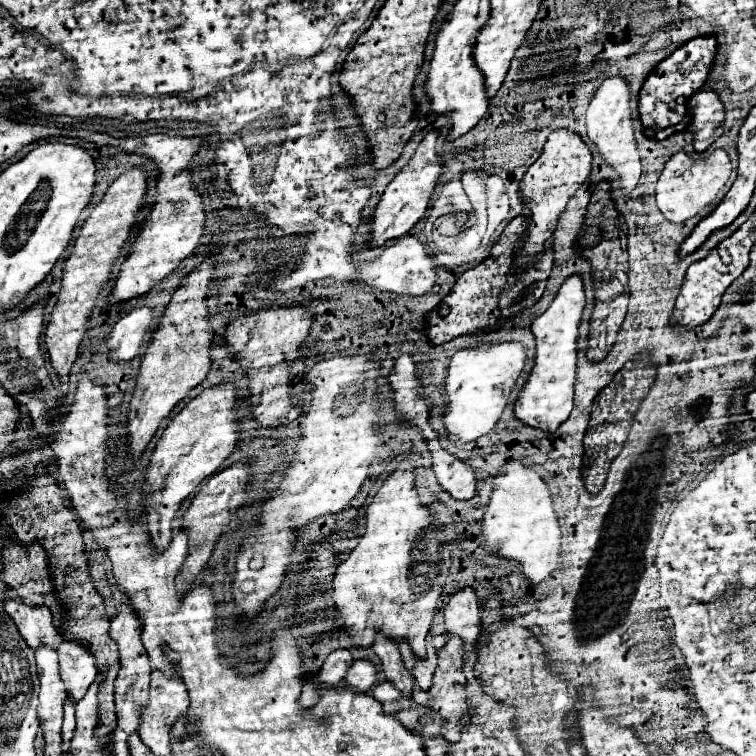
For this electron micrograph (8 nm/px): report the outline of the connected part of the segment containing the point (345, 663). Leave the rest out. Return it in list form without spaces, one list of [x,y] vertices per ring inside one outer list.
[[[337,649],[337,651],[329,653],[325,663],[321,665],[317,681],[325,683],[325,687],[333,687],[333,685],[343,681],[343,677],[347,675],[351,665],[353,665],[351,651],[349,649]]]

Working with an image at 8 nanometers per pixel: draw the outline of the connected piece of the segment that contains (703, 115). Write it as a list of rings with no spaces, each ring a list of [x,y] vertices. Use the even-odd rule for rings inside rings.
[[[701,89],[691,97],[691,131],[693,135],[693,145],[695,151],[705,151],[717,137],[723,135],[723,121],[725,121],[725,105],[717,91],[713,89]]]

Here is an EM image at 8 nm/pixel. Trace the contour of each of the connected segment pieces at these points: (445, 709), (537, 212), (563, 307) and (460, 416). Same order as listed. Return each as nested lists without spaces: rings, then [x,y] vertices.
[[[449,643],[443,645],[439,651],[437,651],[437,657],[439,657],[439,663],[437,663],[437,669],[435,669],[435,675],[433,675],[433,685],[429,691],[415,691],[413,699],[425,707],[431,707],[435,711],[441,713],[443,717],[443,737],[447,741],[459,741],[459,731],[463,727],[463,713],[469,711],[469,703],[467,703],[467,693],[465,693],[465,683],[467,679],[463,677],[463,653],[449,653]]]
[[[559,129],[549,135],[541,157],[529,167],[529,171],[525,173],[521,187],[519,187],[523,203],[531,211],[531,213],[527,213],[529,229],[527,229],[527,235],[519,249],[521,255],[539,255],[545,249],[543,245],[551,239],[553,229],[557,227],[557,221],[559,221],[561,213],[565,211],[569,199],[577,193],[577,189],[589,177],[591,161],[593,161],[593,155],[591,155],[587,143],[577,133]]]
[[[571,275],[563,281],[549,309],[535,317],[531,323],[531,331],[537,339],[537,357],[535,367],[527,379],[525,389],[515,401],[515,415],[523,423],[531,427],[539,427],[543,431],[555,431],[571,413],[573,397],[575,397],[575,371],[577,371],[577,339],[579,339],[579,323],[585,309],[585,287],[581,275]]]
[[[503,341],[503,343],[481,343],[477,347],[461,349],[453,355],[449,363],[449,375],[445,379],[445,395],[447,395],[447,417],[445,427],[449,439],[459,439],[463,443],[473,441],[485,433],[489,433],[511,395],[515,381],[519,379],[525,365],[527,349],[521,341]]]

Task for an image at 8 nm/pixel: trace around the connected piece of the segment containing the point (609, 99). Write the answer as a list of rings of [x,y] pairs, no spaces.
[[[621,75],[607,77],[601,87],[595,91],[589,109],[587,109],[587,135],[597,145],[603,159],[613,165],[621,177],[621,187],[629,193],[637,183],[641,175],[641,159],[639,149],[635,141],[633,131],[633,119],[631,119],[631,107],[629,107],[629,83]]]

